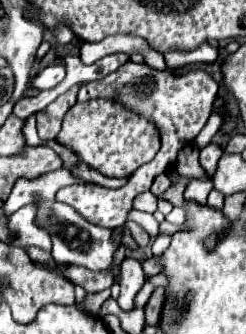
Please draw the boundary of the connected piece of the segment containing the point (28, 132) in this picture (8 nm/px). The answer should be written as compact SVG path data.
M27 117L27 123L25 123L25 139L31 147L39 147L39 145L45 145L45 141L39 139L37 135L37 129L35 129L35 117Z

